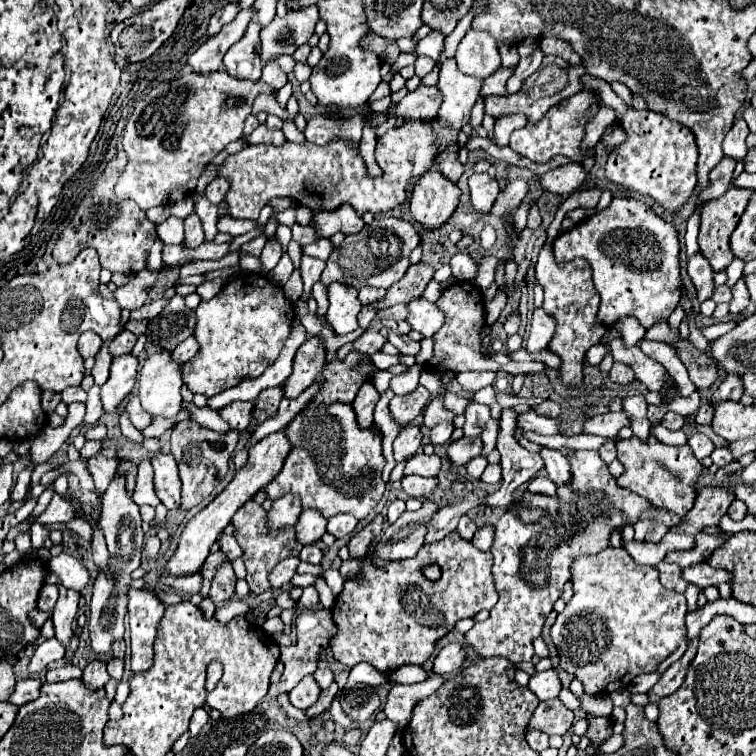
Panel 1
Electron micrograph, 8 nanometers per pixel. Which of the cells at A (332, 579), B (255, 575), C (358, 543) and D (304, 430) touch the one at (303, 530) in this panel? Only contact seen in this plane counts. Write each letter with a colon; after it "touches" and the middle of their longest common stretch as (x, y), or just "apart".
A: apart
B: touches (297, 537)
C: apart
D: touches (317, 510)

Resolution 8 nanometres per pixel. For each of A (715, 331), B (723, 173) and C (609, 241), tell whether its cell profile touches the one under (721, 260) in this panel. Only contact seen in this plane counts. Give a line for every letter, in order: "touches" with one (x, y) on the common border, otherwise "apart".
A: apart
B: touches (716, 198)
C: apart

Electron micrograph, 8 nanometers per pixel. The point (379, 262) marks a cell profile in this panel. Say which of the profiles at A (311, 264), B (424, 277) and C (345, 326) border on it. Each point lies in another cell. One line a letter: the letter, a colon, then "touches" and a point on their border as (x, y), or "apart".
A: touches (323, 270)
B: touches (399, 279)
C: touches (343, 284)

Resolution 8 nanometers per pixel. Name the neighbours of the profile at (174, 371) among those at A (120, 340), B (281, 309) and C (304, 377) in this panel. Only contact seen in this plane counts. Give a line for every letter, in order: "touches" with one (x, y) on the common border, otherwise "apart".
A: apart
B: touches (182, 374)
C: apart

